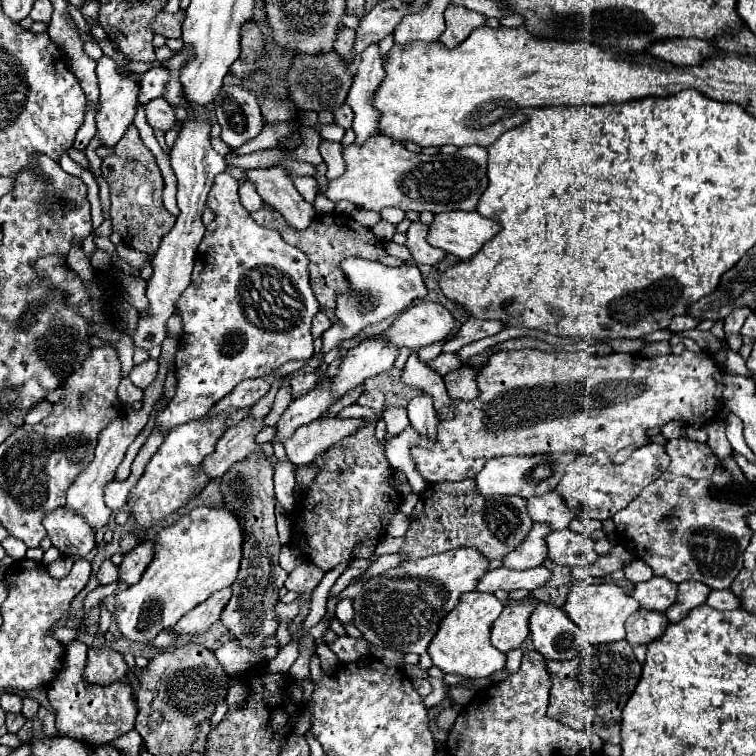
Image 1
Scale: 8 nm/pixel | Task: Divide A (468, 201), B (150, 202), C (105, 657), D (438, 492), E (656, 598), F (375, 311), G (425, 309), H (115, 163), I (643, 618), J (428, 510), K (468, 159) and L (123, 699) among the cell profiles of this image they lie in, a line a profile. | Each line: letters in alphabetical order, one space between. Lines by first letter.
A K
B H
C
D J
E
F
G
I
L

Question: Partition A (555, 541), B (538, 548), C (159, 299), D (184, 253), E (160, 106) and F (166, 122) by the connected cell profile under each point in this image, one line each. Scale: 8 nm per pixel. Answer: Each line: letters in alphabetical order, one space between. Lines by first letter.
A
B
C D
E F

